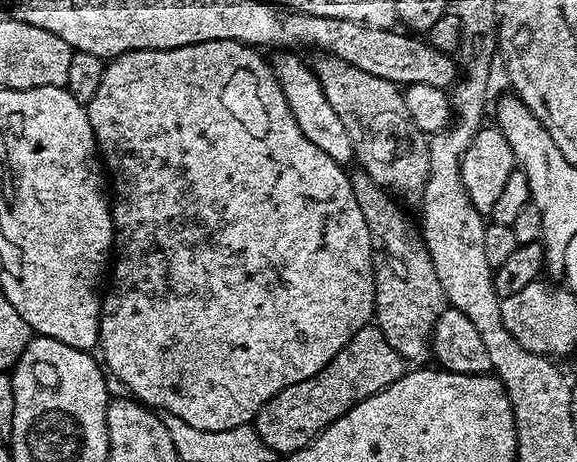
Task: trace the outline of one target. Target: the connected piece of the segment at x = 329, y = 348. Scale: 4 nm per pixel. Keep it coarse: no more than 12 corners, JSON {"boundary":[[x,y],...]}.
{"boundary":[[234,40],[124,52],[99,356],[195,430],[374,319],[350,173]]}

